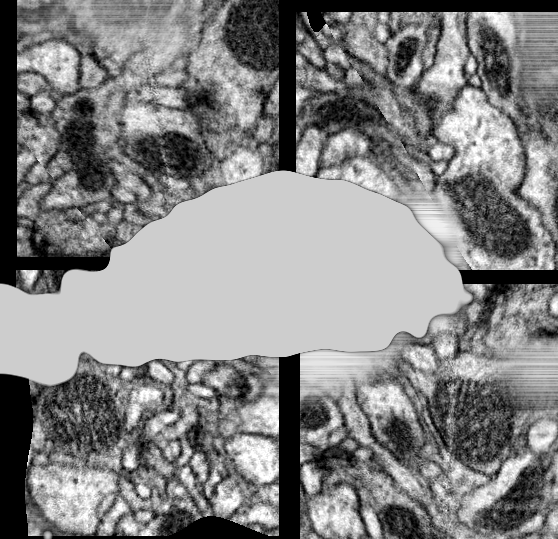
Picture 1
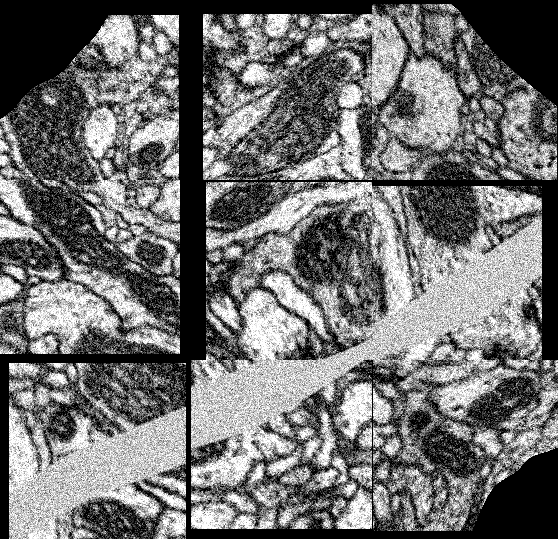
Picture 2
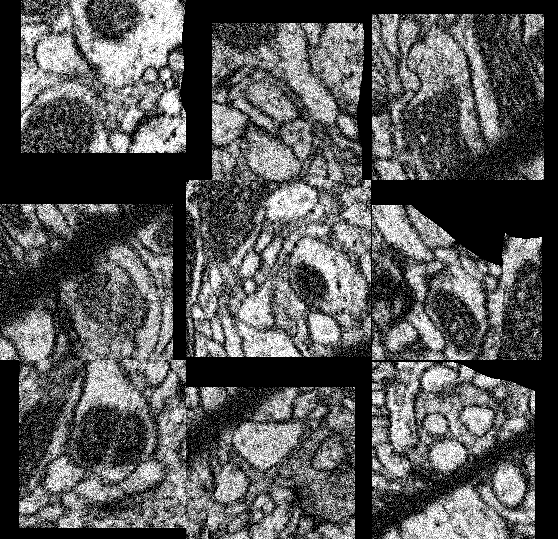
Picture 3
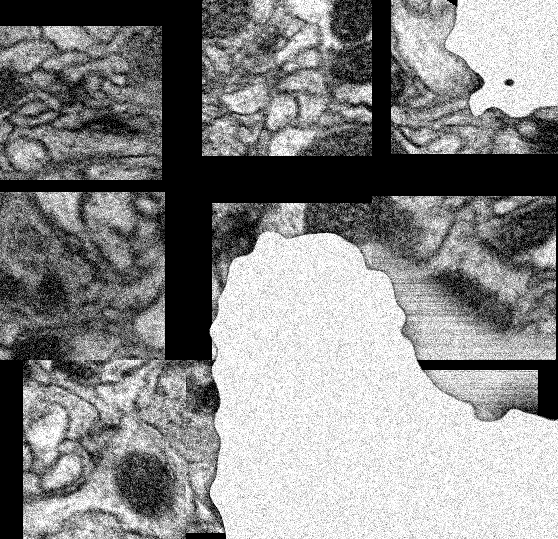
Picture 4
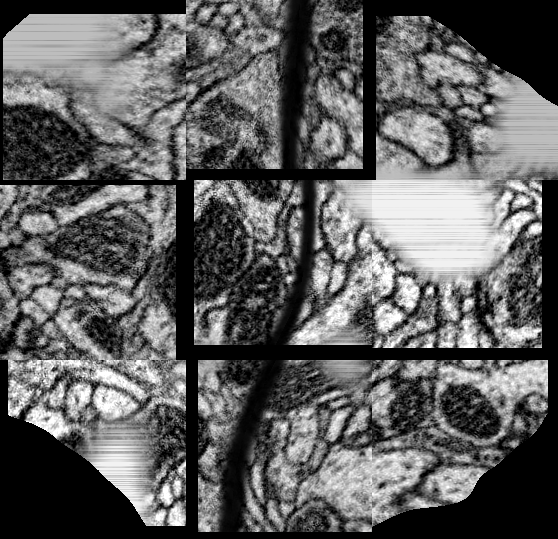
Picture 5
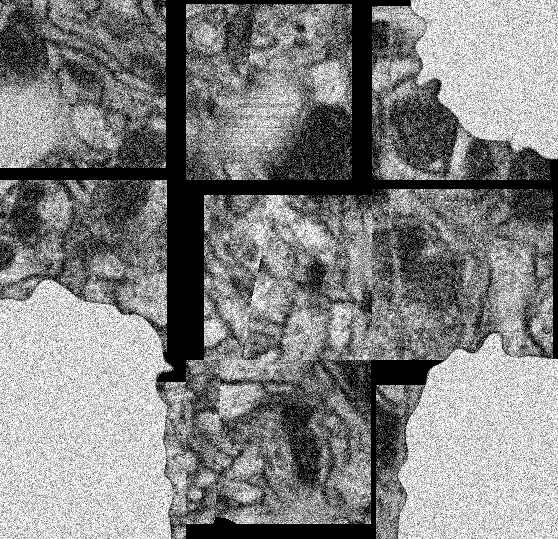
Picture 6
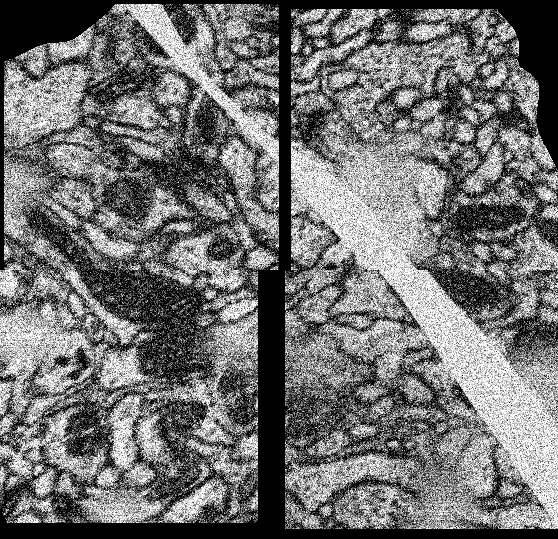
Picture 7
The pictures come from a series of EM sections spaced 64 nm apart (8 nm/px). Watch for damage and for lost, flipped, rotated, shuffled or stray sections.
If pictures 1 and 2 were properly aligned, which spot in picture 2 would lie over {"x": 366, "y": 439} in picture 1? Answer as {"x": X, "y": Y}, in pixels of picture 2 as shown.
{"x": 221, "y": 238}

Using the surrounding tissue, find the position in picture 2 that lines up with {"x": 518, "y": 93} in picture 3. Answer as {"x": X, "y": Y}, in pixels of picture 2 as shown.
{"x": 156, "y": 296}

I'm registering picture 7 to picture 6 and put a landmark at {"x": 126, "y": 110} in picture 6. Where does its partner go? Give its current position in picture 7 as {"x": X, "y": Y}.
{"x": 78, "y": 191}

